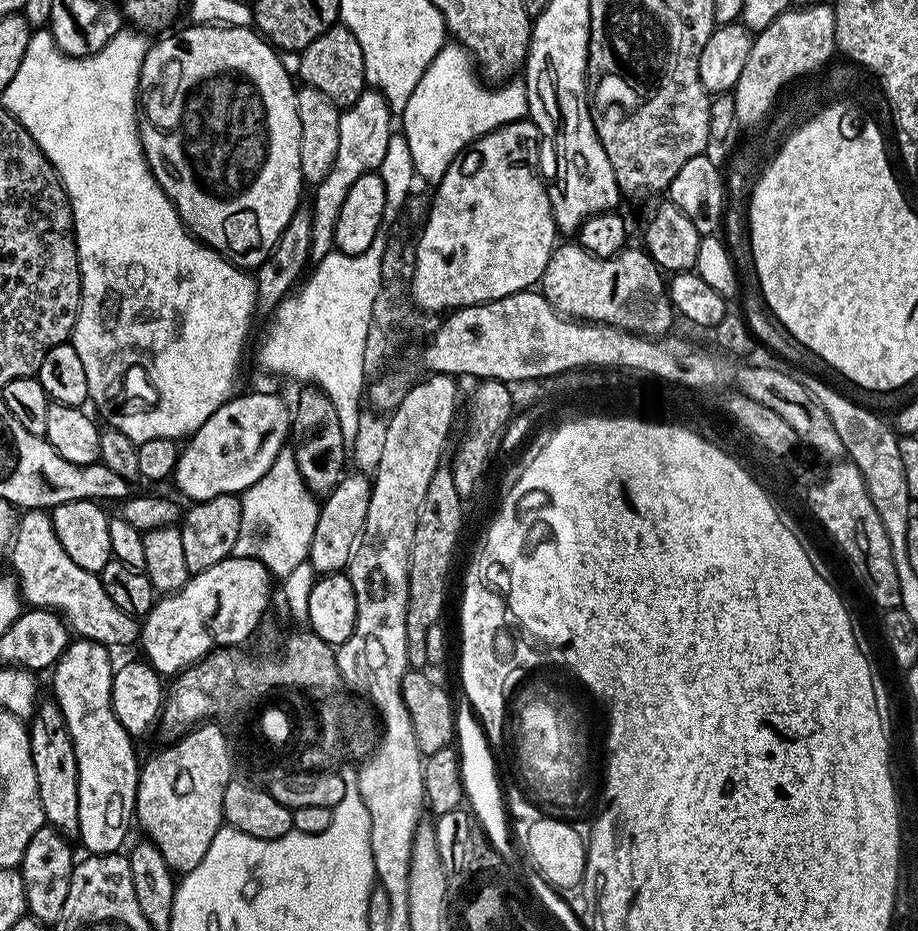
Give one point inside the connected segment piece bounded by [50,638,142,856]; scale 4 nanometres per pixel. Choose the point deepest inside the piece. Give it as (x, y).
(108, 774)

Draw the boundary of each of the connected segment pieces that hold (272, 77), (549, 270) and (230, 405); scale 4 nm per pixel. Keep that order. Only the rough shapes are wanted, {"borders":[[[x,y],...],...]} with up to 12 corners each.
{"borders":[[[252,28],[142,62],[153,178],[254,270],[302,204],[293,77]],[[561,243],[542,281],[557,312],[649,338],[673,331],[647,251]],[[233,395],[180,448],[188,502],[242,494],[285,451],[290,408]]]}

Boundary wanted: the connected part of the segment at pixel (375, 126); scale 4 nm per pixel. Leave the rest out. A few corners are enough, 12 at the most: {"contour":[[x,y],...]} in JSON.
{"contour":[[366,90],[338,122],[338,154],[314,186],[313,261],[334,250],[338,213],[383,169],[394,113]]}

